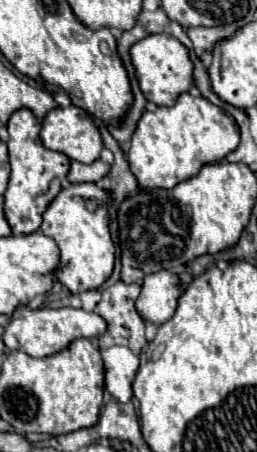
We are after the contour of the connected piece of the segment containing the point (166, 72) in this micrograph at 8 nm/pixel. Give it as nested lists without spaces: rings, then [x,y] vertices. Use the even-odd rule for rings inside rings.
[[[148,35],[132,47],[132,63],[136,67],[136,77],[140,81],[140,89],[144,97],[156,105],[166,105],[180,95],[180,91],[190,91],[194,87],[192,61],[188,49],[170,35]]]

